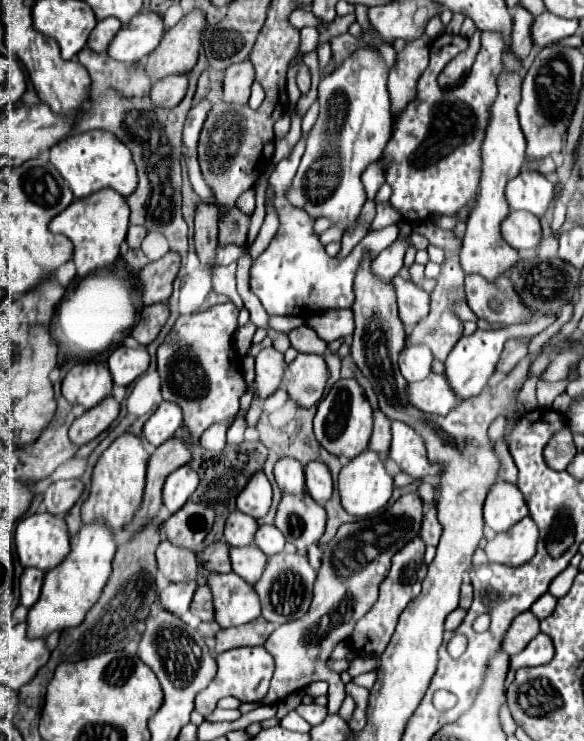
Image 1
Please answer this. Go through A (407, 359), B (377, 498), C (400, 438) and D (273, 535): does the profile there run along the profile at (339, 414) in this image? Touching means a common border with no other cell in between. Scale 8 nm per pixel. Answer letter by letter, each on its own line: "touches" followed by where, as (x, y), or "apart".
A: apart
B: touches (359, 454)
C: apart
D: apart

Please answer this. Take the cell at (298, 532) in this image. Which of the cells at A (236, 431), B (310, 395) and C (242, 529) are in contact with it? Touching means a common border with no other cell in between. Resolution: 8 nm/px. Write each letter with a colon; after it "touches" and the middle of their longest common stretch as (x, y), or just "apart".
A: apart
B: apart
C: apart

